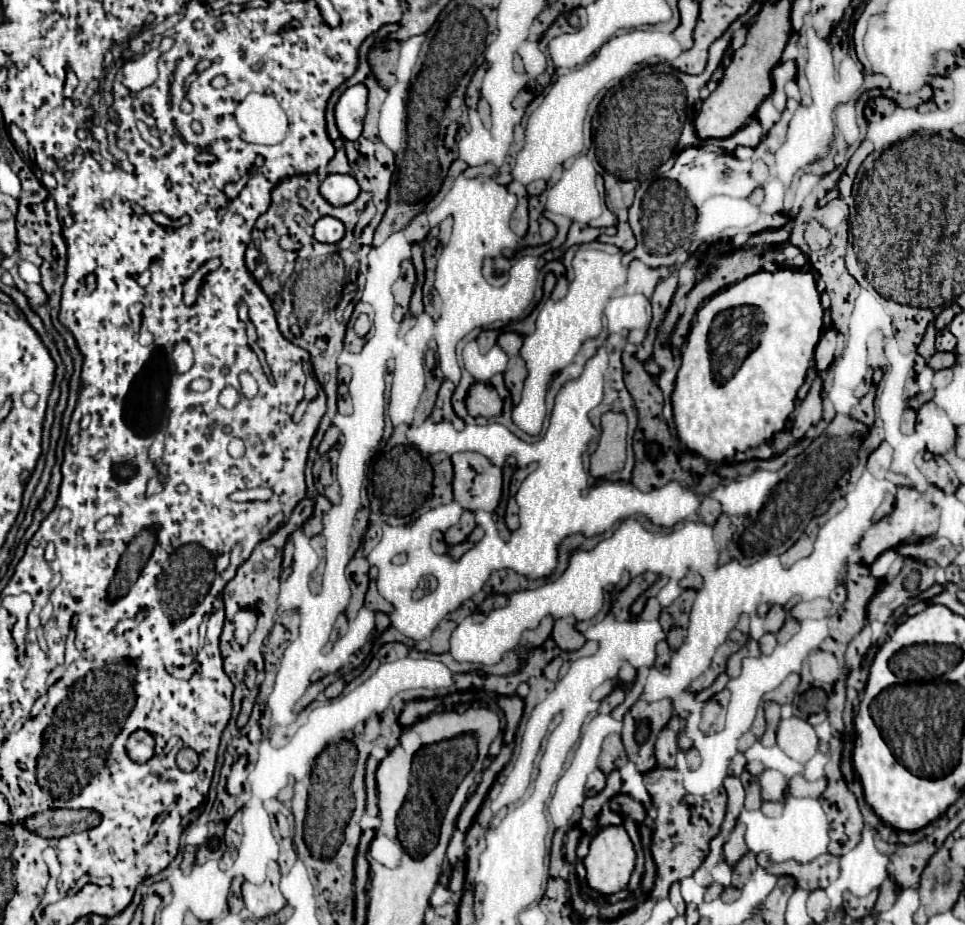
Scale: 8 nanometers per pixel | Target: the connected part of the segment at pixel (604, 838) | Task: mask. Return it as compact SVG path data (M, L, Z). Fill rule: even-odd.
M607 825L603 829L597 831L597 835L591 837L591 845L589 845L589 853L583 859L585 869L587 869L587 883L603 893L617 893L621 889L627 887L629 877L633 873L635 867L635 849L633 849L633 841L627 835L627 831L623 829L623 825Z

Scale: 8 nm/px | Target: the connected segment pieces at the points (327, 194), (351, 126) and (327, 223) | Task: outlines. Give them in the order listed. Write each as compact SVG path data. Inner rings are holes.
M329 175L323 183L321 183L321 195L335 207L341 205L349 205L357 199L359 195L359 185L355 183L353 175Z
M349 87L335 105L335 123L343 139L355 141L363 129L363 117L367 113L367 87Z
M321 217L317 223L315 223L315 239L319 243L337 243L343 239L345 235L345 227L339 219L335 217Z

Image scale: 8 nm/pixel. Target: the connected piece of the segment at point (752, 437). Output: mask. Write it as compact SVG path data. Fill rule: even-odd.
M779 267L775 273L757 271L709 297L695 315L671 395L679 439L707 461L719 463L733 457L737 451L745 451L747 447L757 447L769 441L773 433L779 433L785 427L787 417L795 409L795 397L813 359L821 331L823 307L817 291L817 281L807 269ZM741 327L745 327L747 331L763 331L753 351L745 349L745 343L741 343L745 341L745 337L741 337L745 335Z

